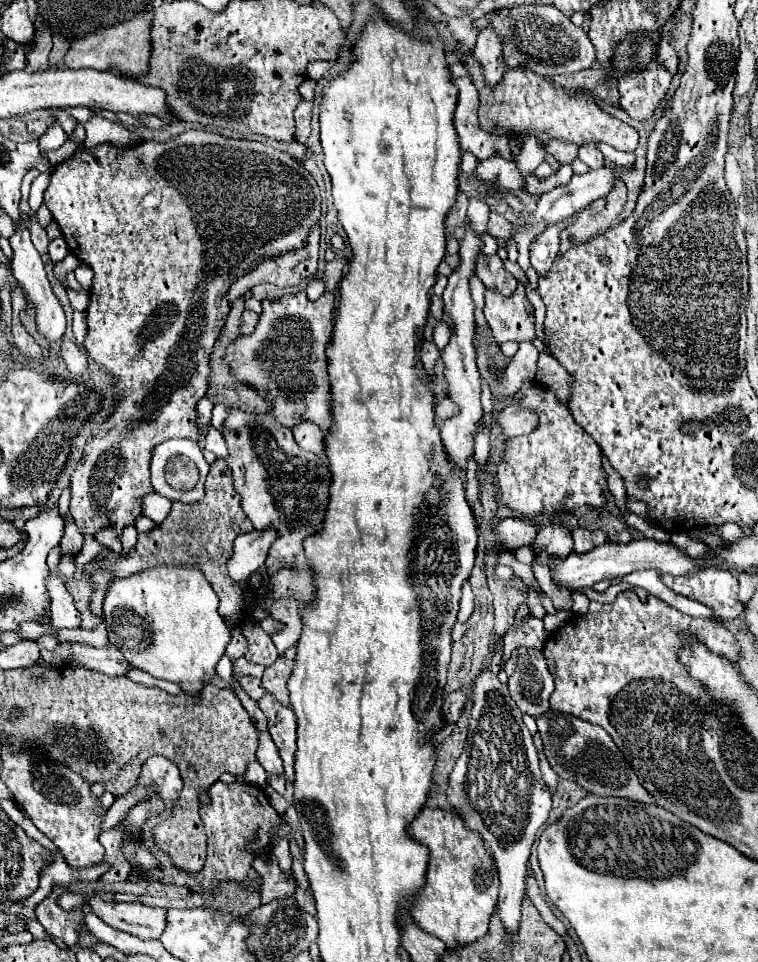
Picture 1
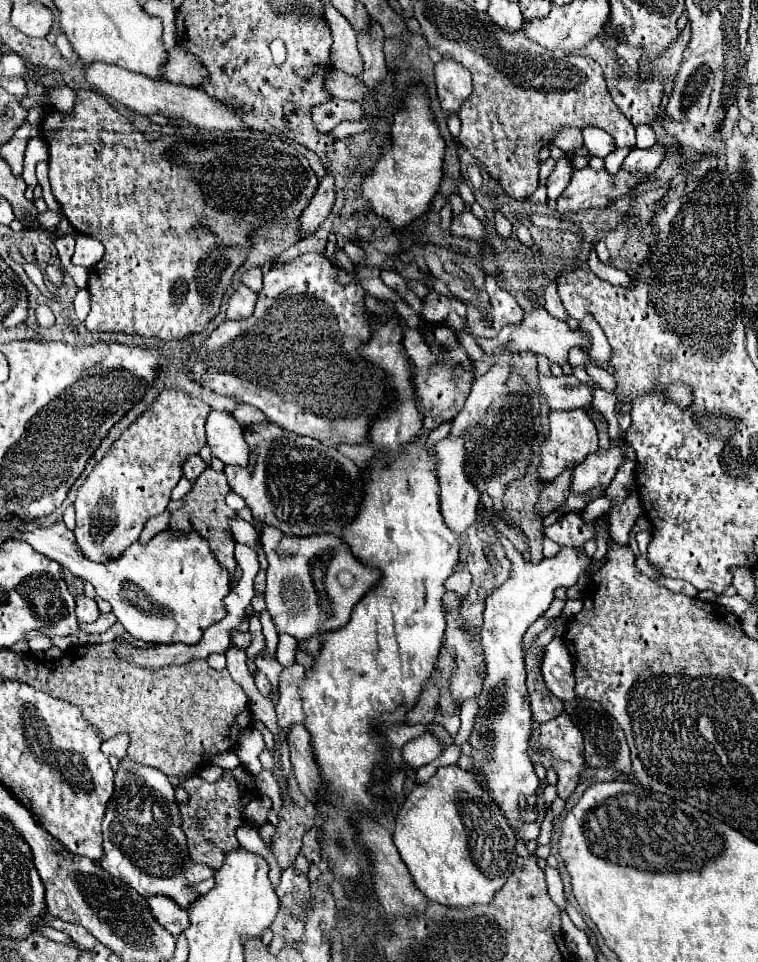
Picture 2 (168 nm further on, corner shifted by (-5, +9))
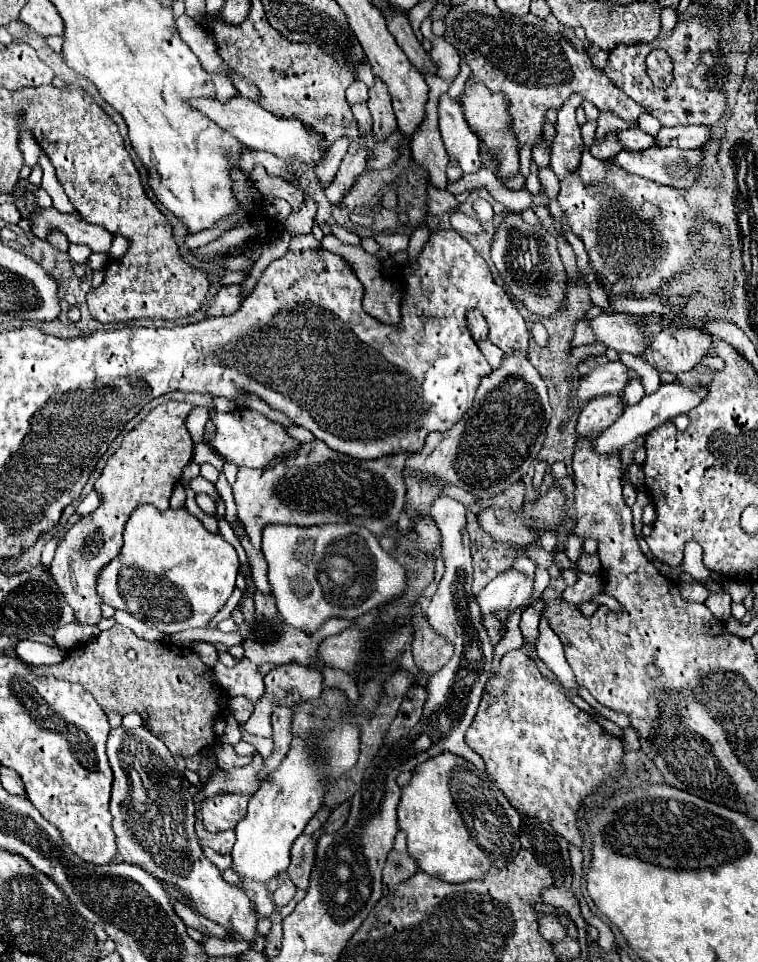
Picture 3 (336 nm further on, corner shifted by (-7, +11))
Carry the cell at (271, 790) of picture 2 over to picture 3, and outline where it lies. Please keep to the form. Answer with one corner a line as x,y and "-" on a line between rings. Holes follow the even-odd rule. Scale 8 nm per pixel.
240,725
240,729
242,733
242,740
254,745
262,758
268,758
273,753
274,743
272,739
251,735
243,729
242,725

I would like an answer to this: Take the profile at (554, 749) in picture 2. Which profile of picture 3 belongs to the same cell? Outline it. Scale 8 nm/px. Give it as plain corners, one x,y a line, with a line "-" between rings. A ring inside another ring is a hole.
523,649
505,653
497,677
487,681
477,715
467,729
465,741
485,759
487,771
493,775
495,783
503,789
505,797
519,813
547,821
559,835
577,847
581,847
583,841
577,829
581,801
591,795
599,781
609,775
623,773
623,743
617,737
605,733
589,713
575,707
559,687
551,685

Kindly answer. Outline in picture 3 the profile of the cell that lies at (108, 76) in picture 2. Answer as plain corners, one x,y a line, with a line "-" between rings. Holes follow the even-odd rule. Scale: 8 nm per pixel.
241,95
229,99
227,103
221,103
219,99
211,97
199,97
191,101
193,109
199,109
205,117
215,121
219,127
223,127
227,133
235,135
237,141
241,141
245,147
255,149
255,151
269,151
283,161
289,163
303,163
303,165
317,165
319,159
325,155
317,145
315,139
305,131
301,121
297,119
279,119
267,109
259,107
251,99
245,99

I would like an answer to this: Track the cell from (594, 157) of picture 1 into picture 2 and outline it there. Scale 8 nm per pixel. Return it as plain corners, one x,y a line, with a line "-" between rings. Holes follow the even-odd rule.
585,127
583,129
585,147
595,157
607,157
611,151
615,151
615,139
597,127

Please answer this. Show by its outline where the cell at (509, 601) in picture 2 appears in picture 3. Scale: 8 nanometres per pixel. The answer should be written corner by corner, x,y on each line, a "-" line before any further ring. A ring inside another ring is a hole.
507,569
495,577
479,595
477,603
483,615
497,615
507,631
507,619
521,607
533,603
533,579
517,569

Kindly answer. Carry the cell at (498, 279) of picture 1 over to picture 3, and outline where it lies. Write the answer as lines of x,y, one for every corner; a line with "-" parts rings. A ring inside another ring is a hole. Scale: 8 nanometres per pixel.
429,187
429,213
431,215
443,215
447,211
455,211
457,207
459,207
459,201
453,193

